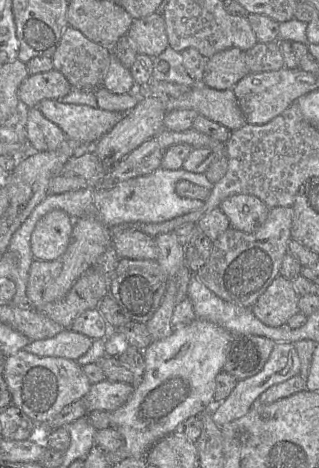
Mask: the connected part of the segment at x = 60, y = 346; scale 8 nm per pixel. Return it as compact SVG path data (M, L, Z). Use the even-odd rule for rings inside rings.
M65 328L52 338L30 341L23 349L40 357L63 357L76 361L92 344L92 338Z

